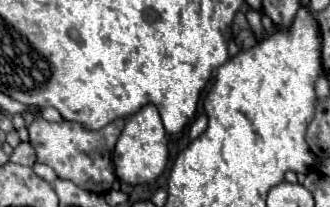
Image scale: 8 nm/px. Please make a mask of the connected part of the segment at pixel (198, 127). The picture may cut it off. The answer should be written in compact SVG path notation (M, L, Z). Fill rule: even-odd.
M205 114L199 115L194 119L194 121L195 122L190 125L189 129L190 140L194 140L199 137L206 130L208 125L208 119Z

